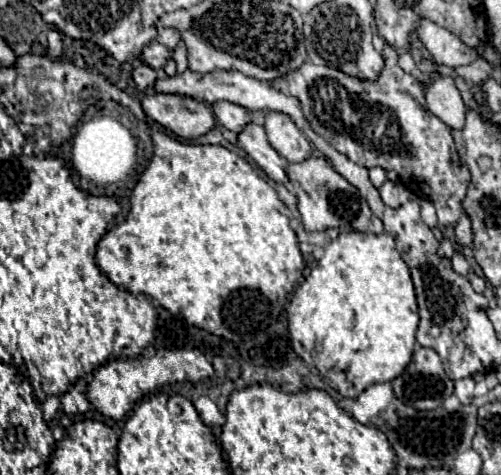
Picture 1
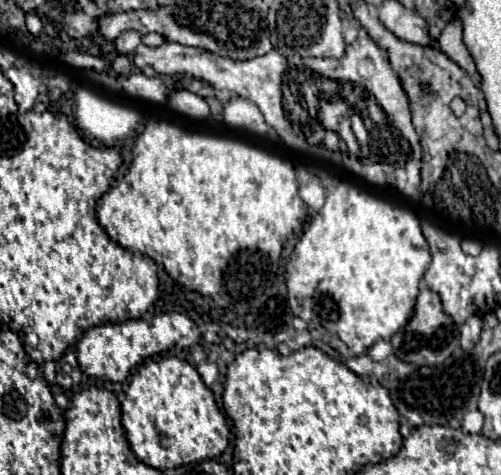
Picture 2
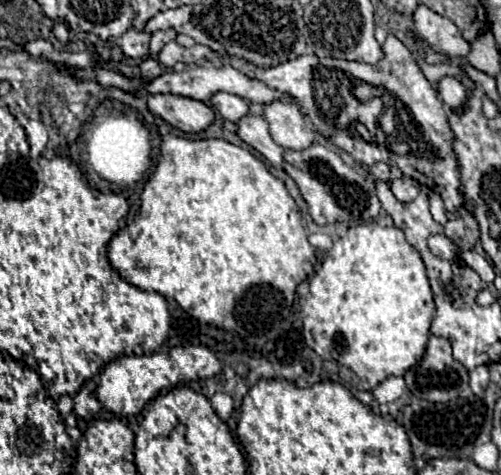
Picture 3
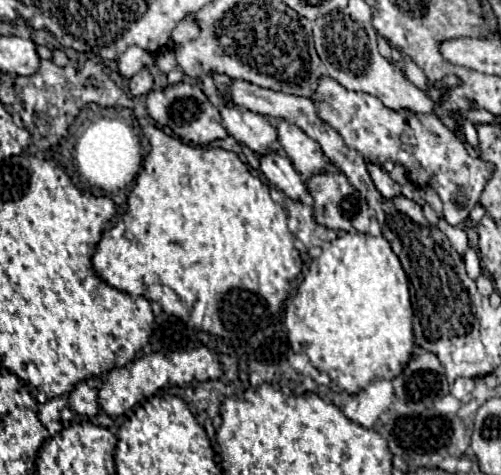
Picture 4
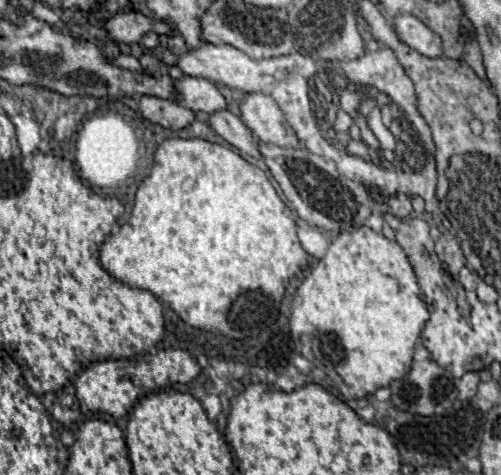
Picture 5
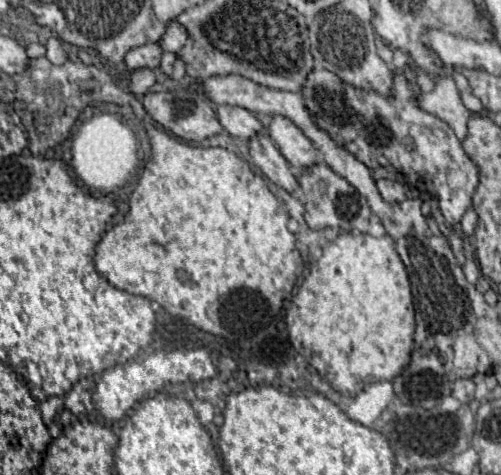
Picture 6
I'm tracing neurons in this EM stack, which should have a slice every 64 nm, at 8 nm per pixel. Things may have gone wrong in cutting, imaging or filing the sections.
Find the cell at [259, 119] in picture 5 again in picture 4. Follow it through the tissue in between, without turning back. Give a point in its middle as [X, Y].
[305, 155]

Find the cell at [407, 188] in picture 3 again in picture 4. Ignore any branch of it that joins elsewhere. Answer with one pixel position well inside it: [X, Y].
[390, 189]

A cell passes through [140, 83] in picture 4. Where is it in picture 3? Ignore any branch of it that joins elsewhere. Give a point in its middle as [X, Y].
[151, 68]

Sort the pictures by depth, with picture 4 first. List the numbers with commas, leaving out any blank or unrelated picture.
4, 6, 1, 3, 2, 5

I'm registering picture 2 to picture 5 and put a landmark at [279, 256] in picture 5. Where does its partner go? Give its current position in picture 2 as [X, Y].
[278, 209]

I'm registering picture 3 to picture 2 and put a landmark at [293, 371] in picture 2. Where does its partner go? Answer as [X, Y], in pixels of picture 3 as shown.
[309, 402]

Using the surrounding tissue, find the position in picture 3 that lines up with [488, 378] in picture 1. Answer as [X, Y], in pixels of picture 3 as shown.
[500, 367]

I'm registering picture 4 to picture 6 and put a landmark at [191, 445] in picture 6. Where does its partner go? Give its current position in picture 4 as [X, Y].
[191, 445]

